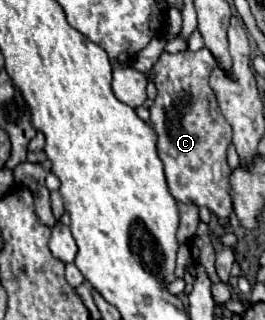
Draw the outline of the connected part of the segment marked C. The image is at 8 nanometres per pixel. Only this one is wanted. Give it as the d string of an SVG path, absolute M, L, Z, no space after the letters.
M204 46L198 52L162 52L160 60L148 72L156 84L158 96L150 108L150 126L158 134L158 156L164 162L168 190L178 202L210 208L220 222L226 222L232 212L230 168L226 152L232 142L232 128L220 114L216 96L208 86L210 72L216 68L216 58Z

